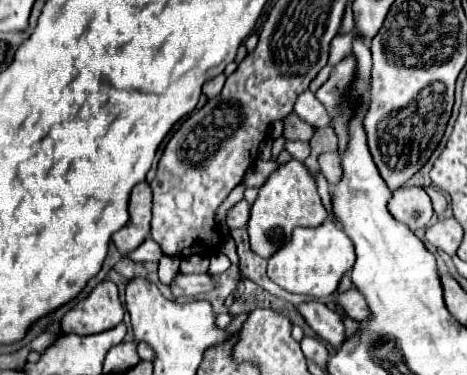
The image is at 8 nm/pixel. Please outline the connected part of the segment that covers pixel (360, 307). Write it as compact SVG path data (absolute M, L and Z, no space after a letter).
M356 287L346 293L336 293L336 297L338 297L338 305L342 305L344 311L348 313L348 317L352 317L354 321L362 323L362 321L366 321L366 317L370 317L368 303Z

